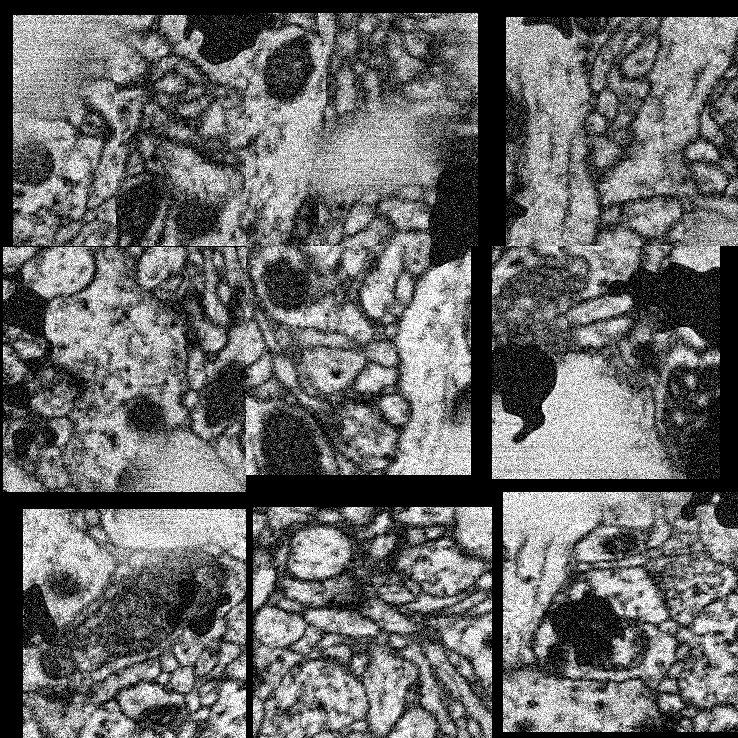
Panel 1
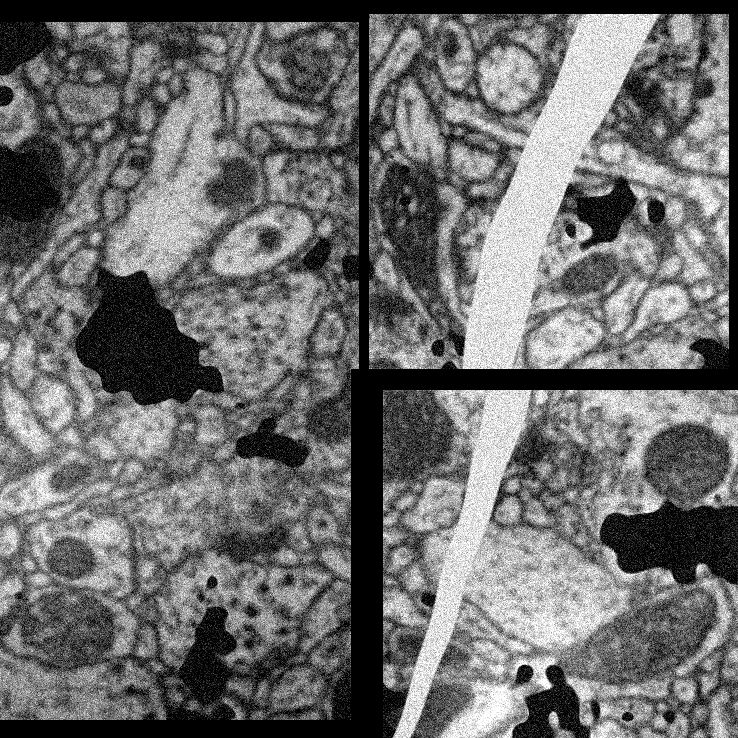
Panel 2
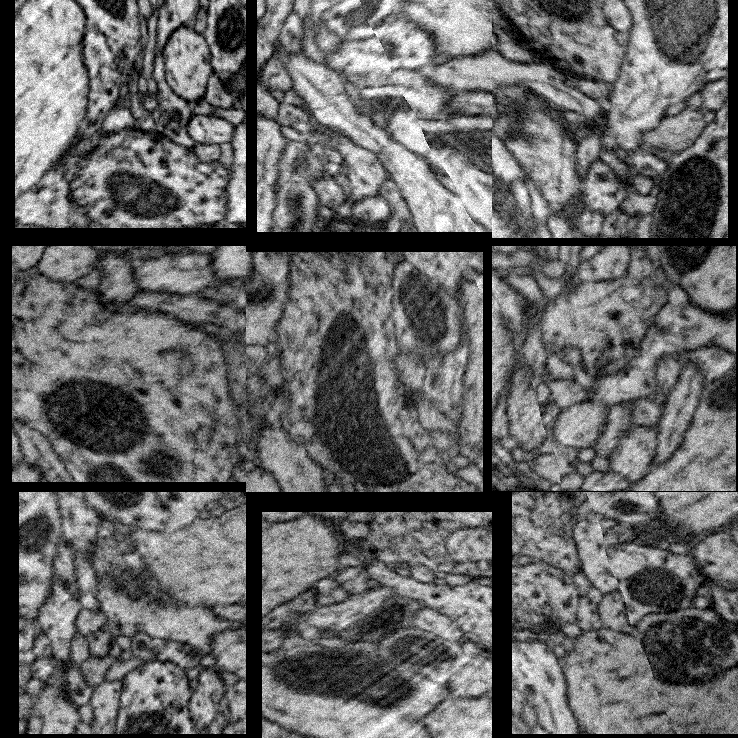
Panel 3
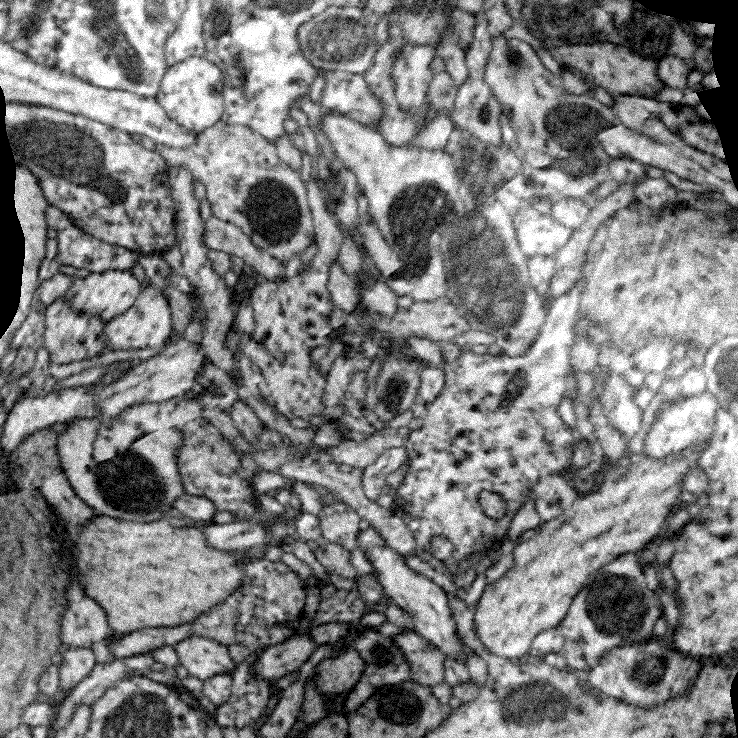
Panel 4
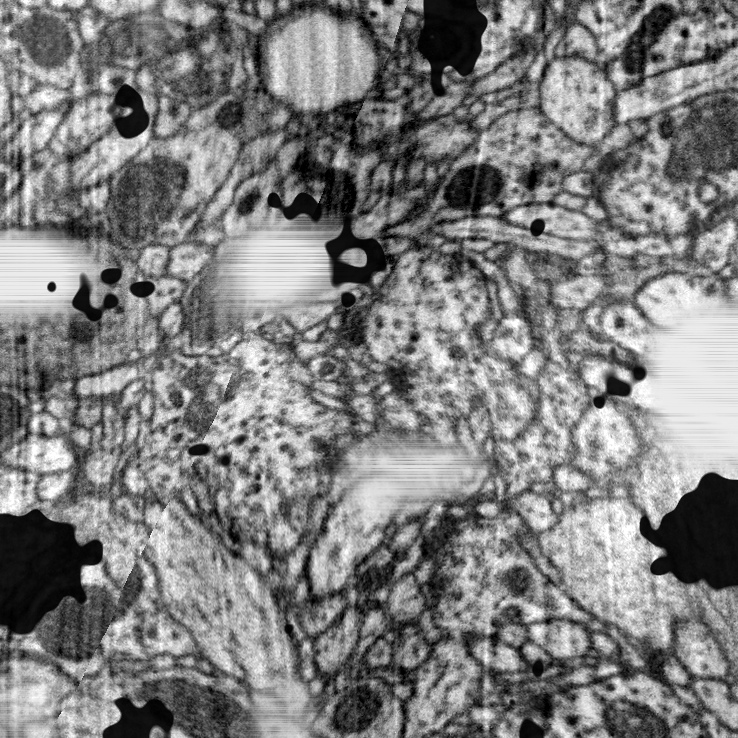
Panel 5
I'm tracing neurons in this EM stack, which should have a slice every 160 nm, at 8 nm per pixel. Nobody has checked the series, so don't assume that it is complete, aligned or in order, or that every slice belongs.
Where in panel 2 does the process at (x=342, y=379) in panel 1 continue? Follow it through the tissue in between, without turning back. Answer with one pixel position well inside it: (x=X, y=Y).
(x=90, y=104)

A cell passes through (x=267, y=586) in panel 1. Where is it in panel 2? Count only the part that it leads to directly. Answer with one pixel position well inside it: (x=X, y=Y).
(x=455, y=60)

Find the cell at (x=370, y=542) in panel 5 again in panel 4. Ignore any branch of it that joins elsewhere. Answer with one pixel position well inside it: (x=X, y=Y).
(x=426, y=602)

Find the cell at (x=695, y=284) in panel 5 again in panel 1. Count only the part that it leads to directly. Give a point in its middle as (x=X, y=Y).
(x=166, y=254)

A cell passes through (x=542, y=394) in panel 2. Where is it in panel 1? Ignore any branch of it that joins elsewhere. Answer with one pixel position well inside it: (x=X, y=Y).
(x=62, y=269)

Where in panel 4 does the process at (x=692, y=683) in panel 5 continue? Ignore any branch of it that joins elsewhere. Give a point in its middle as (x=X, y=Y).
(x=76, y=661)

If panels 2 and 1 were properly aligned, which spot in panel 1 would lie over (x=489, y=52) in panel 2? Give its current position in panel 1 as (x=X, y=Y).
(x=295, y=541)

